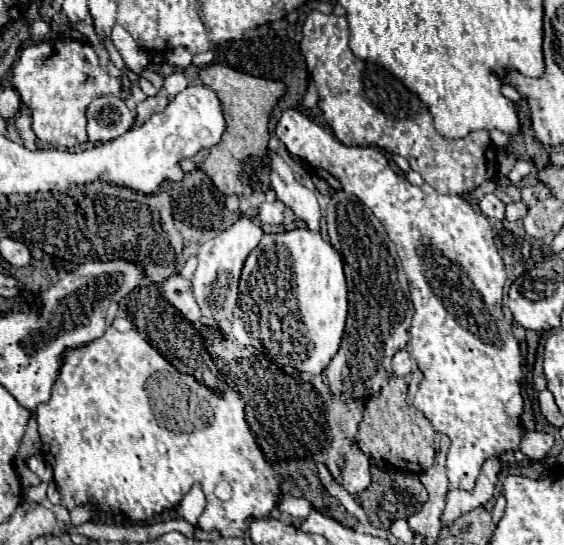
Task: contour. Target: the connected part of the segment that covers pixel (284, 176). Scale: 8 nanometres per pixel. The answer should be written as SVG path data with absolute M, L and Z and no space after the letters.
M269 151L271 155L271 185L277 193L277 197L285 203L285 207L289 207L301 221L307 223L309 231L319 231L319 223L321 223L321 209L317 203L317 197L313 191L305 189L303 185L299 185L293 177L293 171L289 169L289 165L275 155L273 151Z

